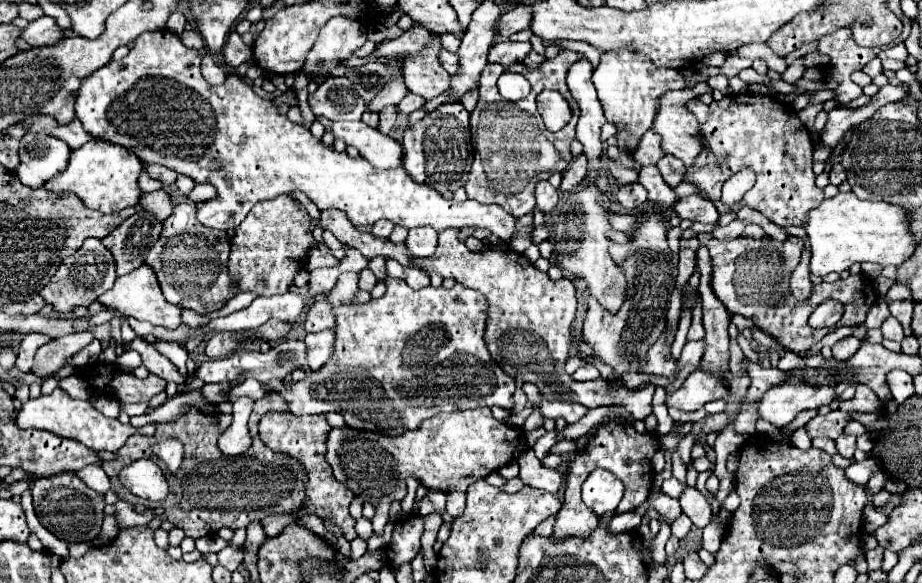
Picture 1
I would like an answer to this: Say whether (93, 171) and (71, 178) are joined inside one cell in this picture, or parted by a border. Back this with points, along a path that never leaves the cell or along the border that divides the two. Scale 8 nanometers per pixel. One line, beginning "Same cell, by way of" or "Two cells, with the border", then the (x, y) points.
Same cell, by way of (83, 179)

